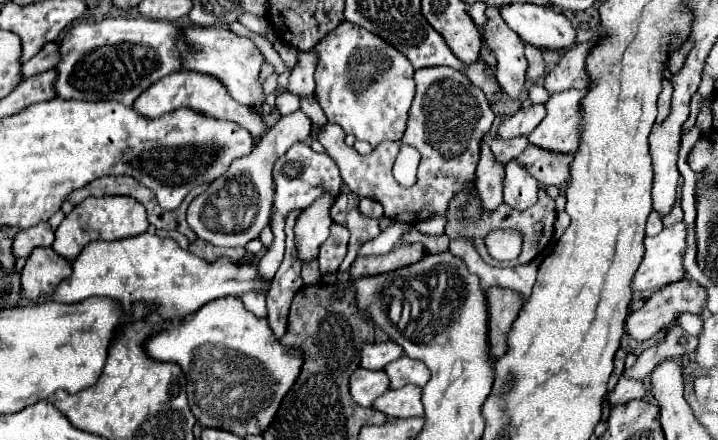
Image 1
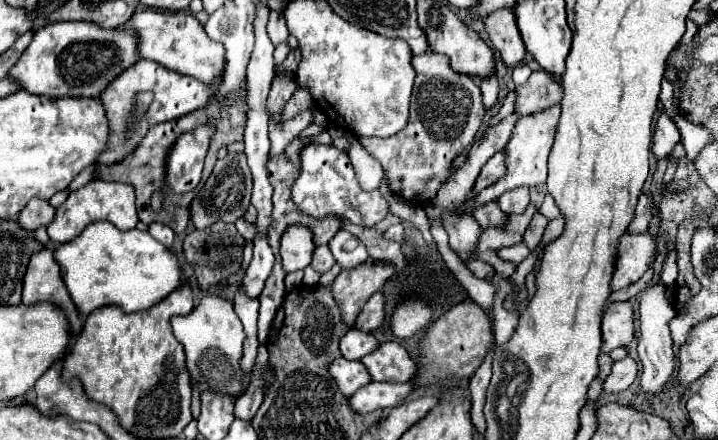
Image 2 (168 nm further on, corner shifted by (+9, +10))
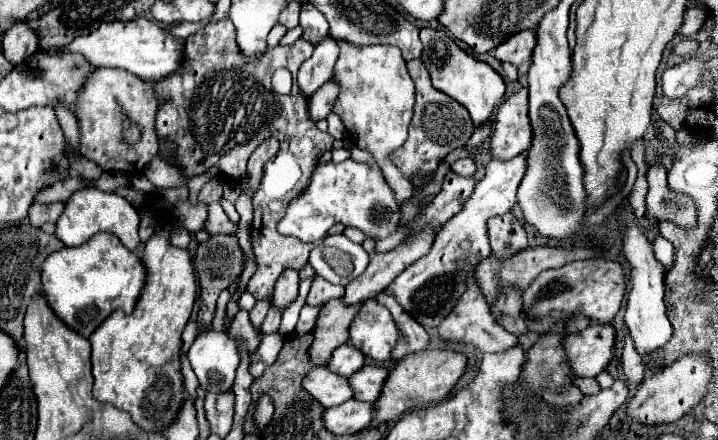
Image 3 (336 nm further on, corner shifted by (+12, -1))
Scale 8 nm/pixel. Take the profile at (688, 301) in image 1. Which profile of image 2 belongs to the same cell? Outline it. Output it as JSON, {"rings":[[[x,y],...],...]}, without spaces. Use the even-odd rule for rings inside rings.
{"rings":[[[629,301],[625,303],[609,303],[603,313],[601,323],[603,333],[603,349],[613,351],[615,347],[625,347],[631,343],[635,333],[635,311]]]}

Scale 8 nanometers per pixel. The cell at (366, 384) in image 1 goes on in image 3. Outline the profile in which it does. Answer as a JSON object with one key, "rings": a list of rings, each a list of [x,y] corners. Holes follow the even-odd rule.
{"rings":[[[326,366],[312,368],[302,380],[302,388],[310,394],[314,402],[318,402],[324,408],[338,406],[352,398],[352,388],[348,386],[348,380],[336,376]]]}

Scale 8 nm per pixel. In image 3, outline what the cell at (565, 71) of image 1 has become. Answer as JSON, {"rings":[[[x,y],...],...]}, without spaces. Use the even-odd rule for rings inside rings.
{"rings":[[[522,88],[498,108],[488,152],[498,160],[512,160],[530,148],[532,128],[528,120],[528,90]]]}

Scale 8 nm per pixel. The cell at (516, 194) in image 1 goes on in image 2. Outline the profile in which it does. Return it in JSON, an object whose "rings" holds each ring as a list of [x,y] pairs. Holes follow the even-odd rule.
{"rings":[[[527,187],[509,189],[507,193],[503,193],[503,197],[499,197],[497,203],[505,213],[523,213],[525,207],[529,205],[529,189]]]}

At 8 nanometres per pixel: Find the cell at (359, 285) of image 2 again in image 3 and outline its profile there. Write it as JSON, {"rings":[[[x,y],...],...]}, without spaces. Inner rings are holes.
{"rings":[[[340,298],[328,302],[314,324],[314,342],[308,348],[308,358],[314,366],[324,366],[334,348],[348,342],[348,326],[360,306],[344,306]]]}

